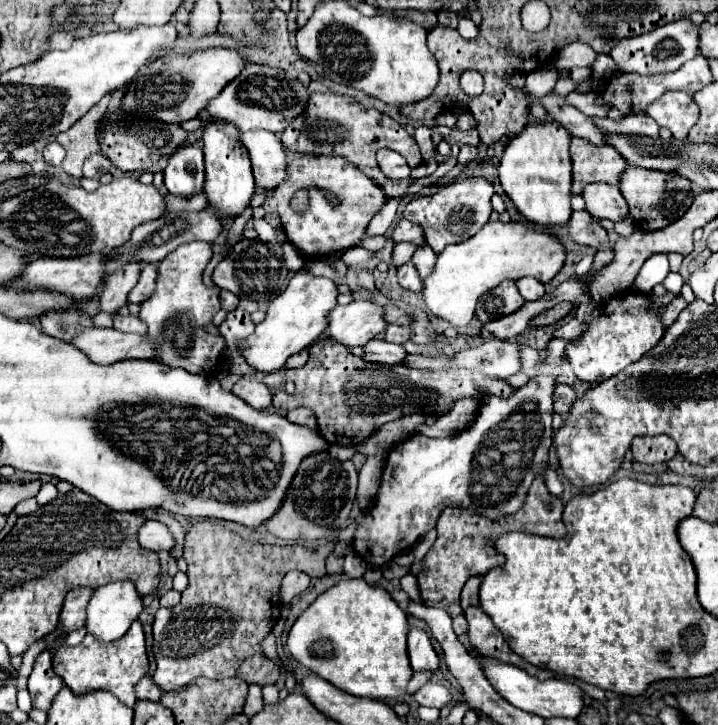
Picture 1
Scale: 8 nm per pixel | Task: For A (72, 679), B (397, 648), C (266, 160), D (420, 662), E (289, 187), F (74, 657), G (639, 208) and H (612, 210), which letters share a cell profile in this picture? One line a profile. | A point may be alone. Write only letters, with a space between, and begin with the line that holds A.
A F
B
C
D
E
G
H

